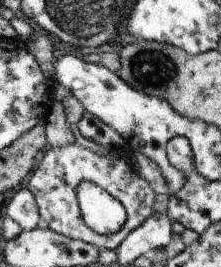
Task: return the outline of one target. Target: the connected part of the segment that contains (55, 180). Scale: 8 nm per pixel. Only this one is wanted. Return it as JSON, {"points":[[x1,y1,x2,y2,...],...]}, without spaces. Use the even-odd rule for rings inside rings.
{"points":[[72,142,47,150,37,168,32,171,30,180,26,182,26,189,34,196,40,225,64,237,90,244,96,249,112,250,120,245,128,232,140,226,148,216,152,216,157,195,150,190,139,170,132,170,130,164,126,164,122,158,114,158,110,154,98,156,89,148],[81,182,92,182,124,208,124,224,117,232,100,235,84,225,76,199,76,186]]}

